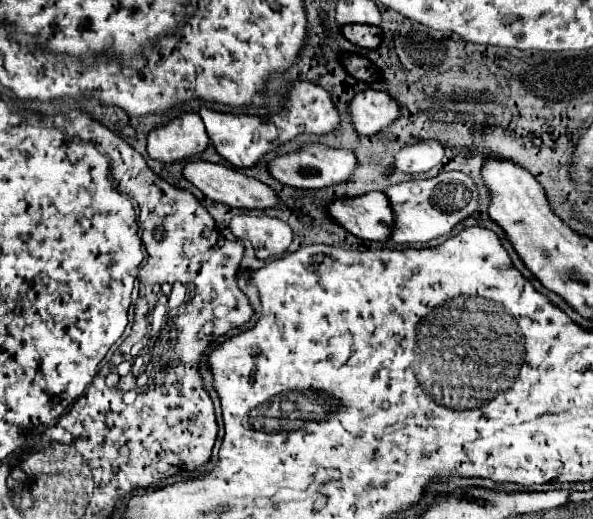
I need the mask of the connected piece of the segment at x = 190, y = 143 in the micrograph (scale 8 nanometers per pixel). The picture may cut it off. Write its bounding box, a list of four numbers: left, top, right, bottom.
[148,114,210,164]

